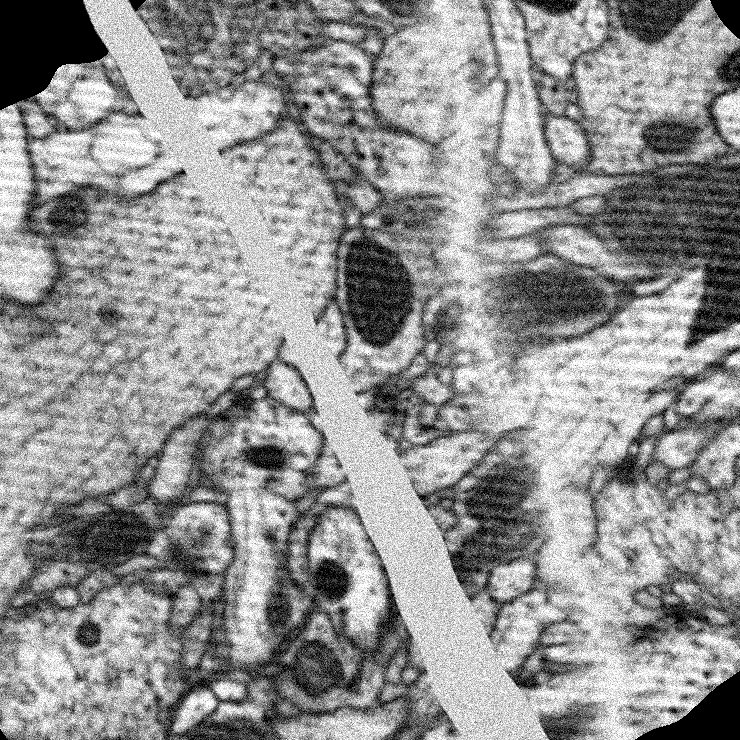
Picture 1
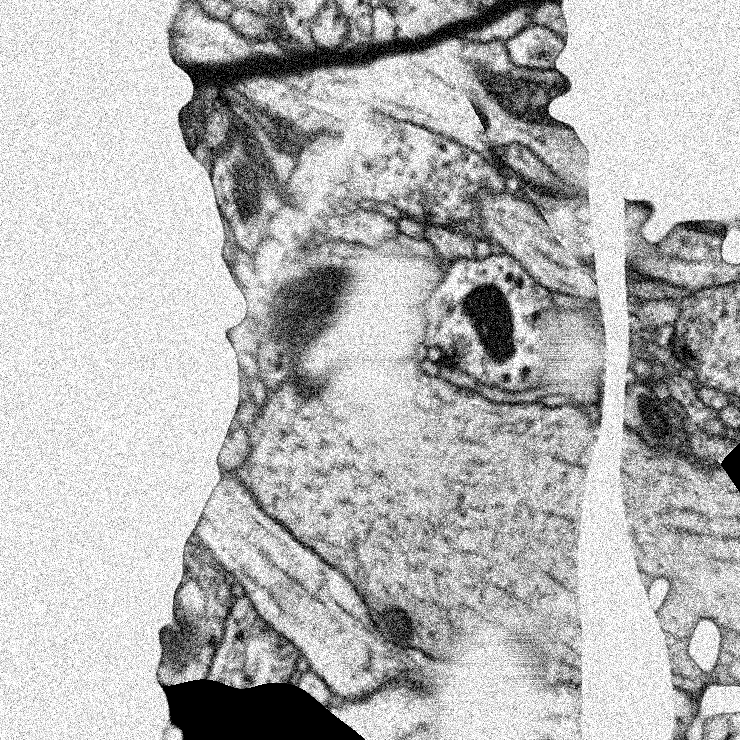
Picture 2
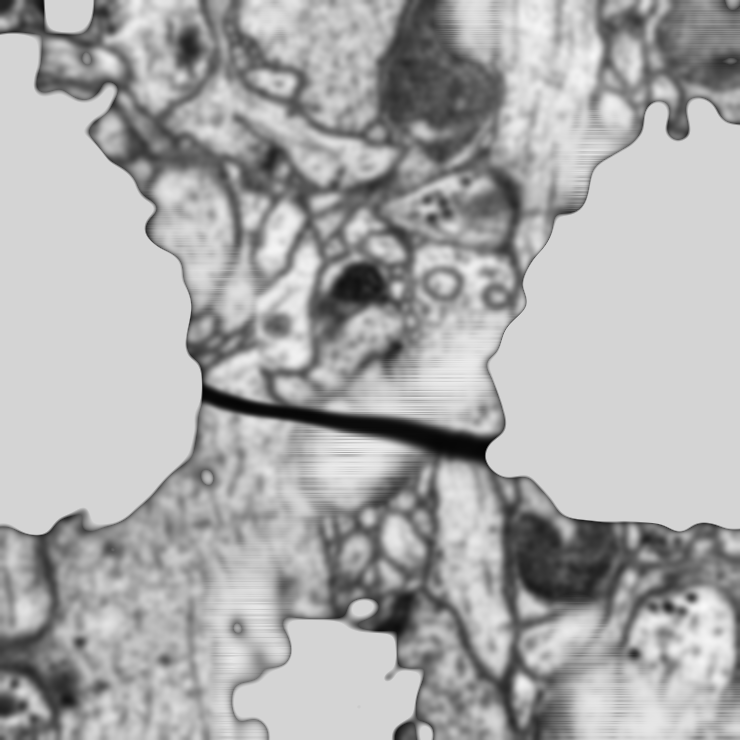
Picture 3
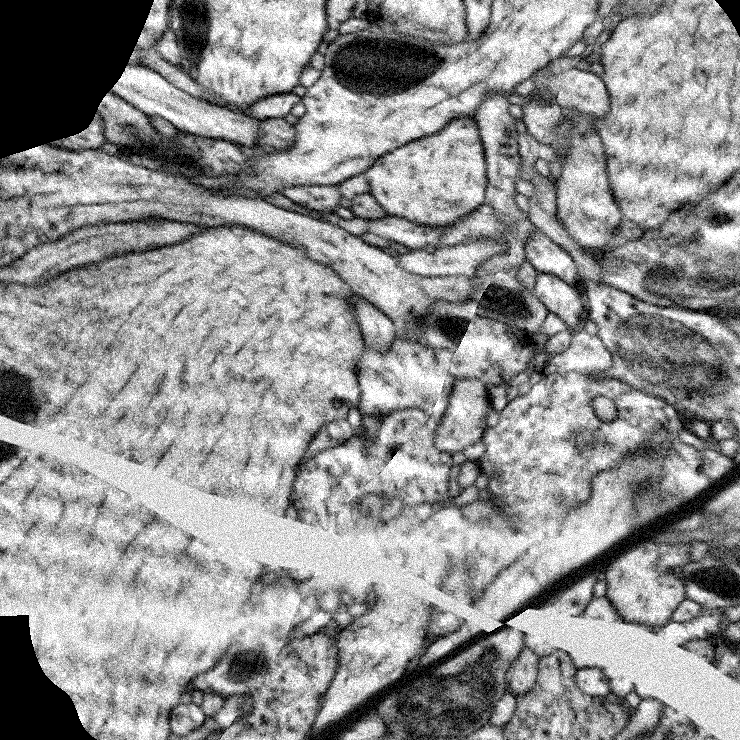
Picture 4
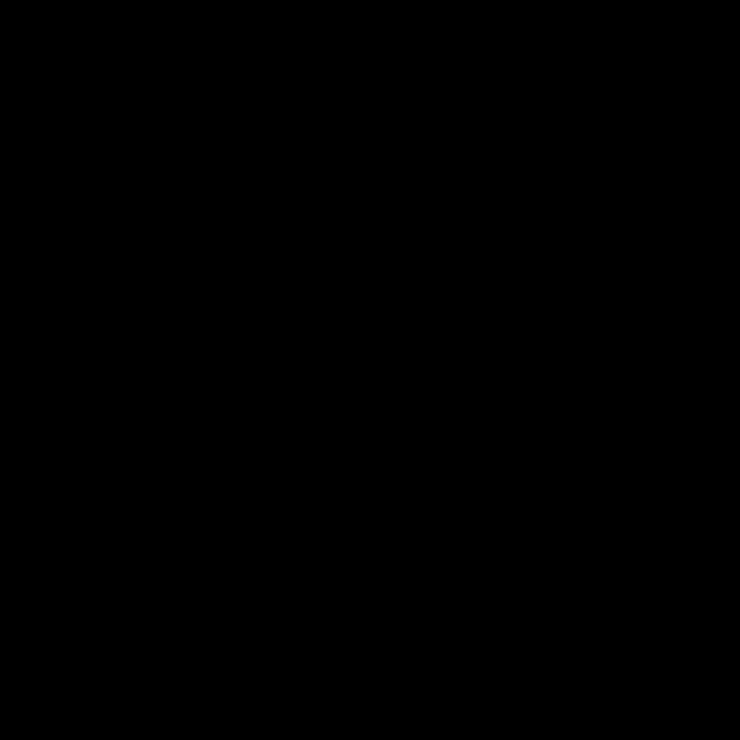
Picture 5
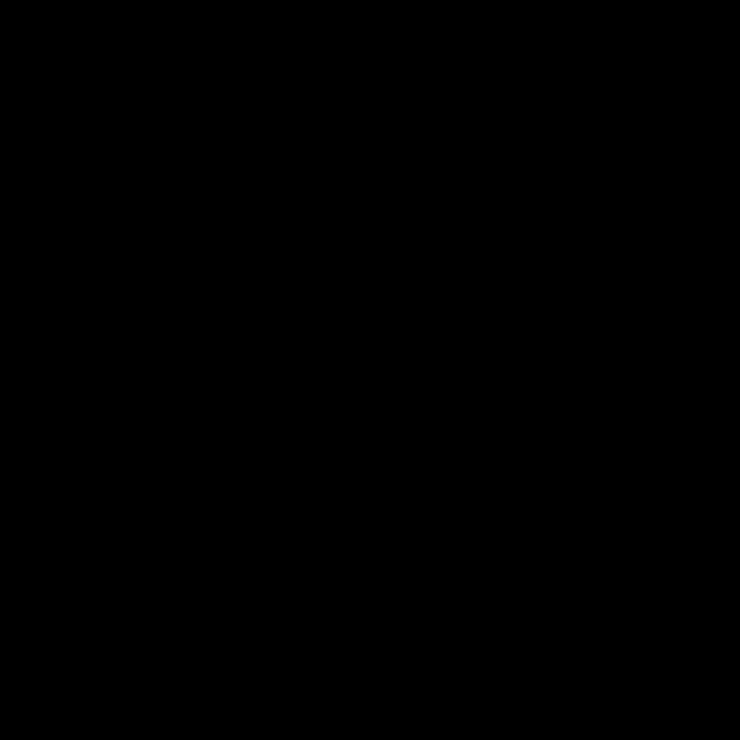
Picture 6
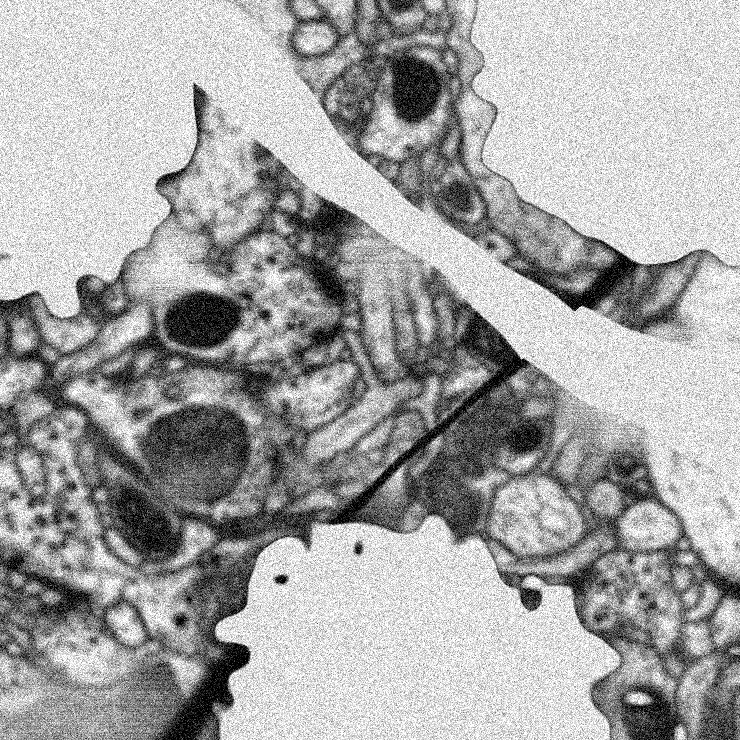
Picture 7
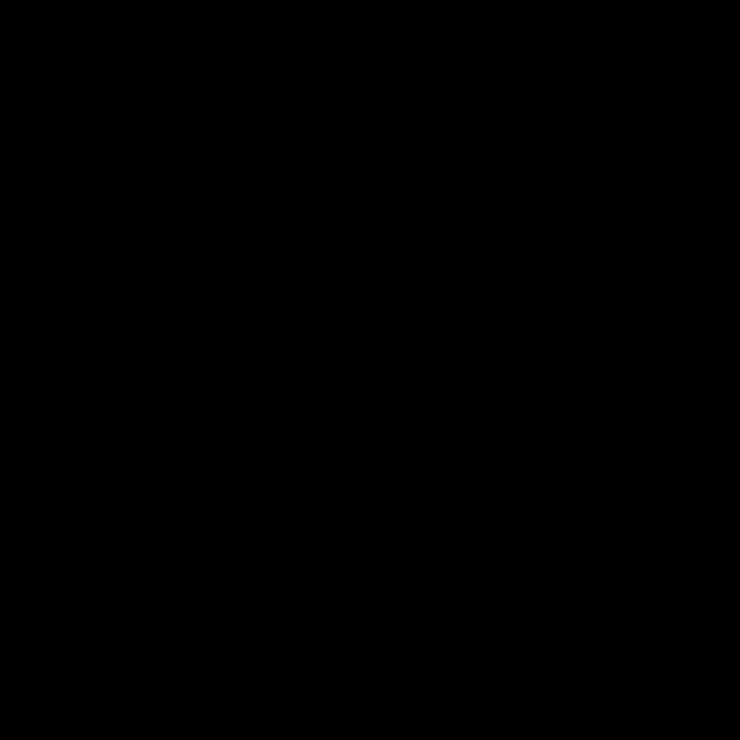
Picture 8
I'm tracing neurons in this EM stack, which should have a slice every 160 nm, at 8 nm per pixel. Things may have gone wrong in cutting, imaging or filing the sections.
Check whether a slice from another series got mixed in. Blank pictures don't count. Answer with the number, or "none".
none

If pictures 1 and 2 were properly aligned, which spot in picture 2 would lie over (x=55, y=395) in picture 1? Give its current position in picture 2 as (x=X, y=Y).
(x=523, y=533)

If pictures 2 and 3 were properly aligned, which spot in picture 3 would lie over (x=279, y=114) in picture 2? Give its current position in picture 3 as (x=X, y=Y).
(x=479, y=200)

